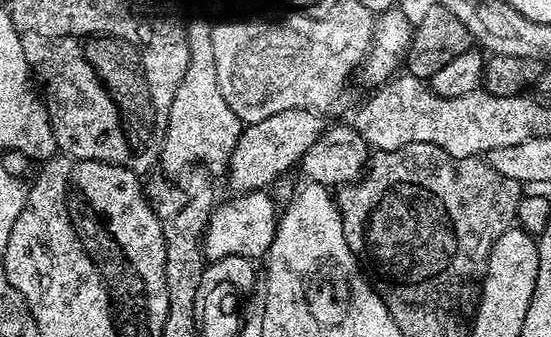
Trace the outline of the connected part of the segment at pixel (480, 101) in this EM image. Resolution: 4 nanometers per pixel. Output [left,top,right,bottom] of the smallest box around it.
[353,73,533,157]

